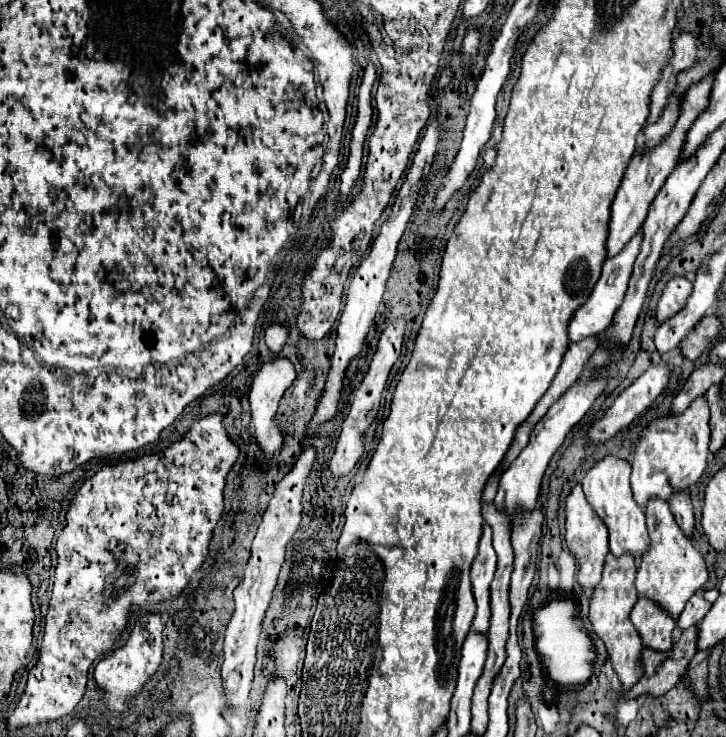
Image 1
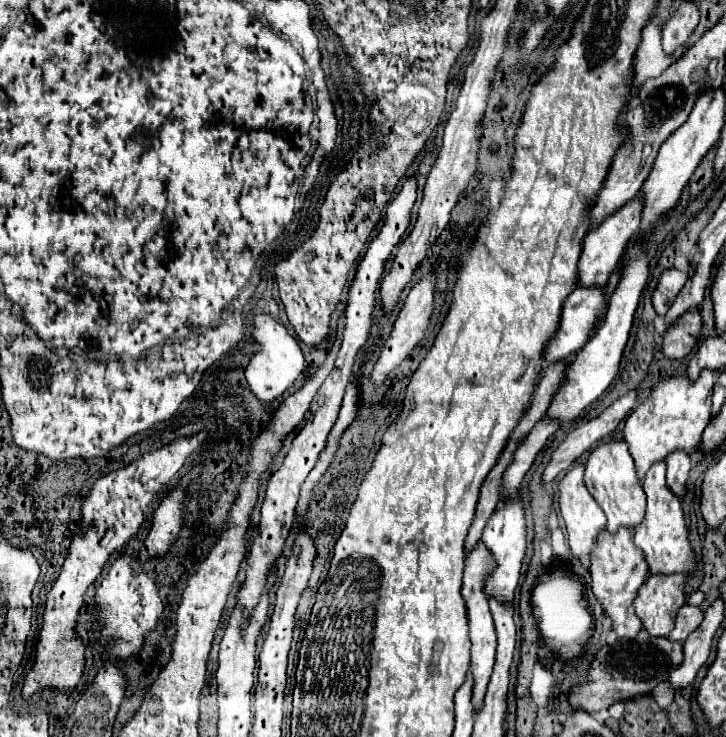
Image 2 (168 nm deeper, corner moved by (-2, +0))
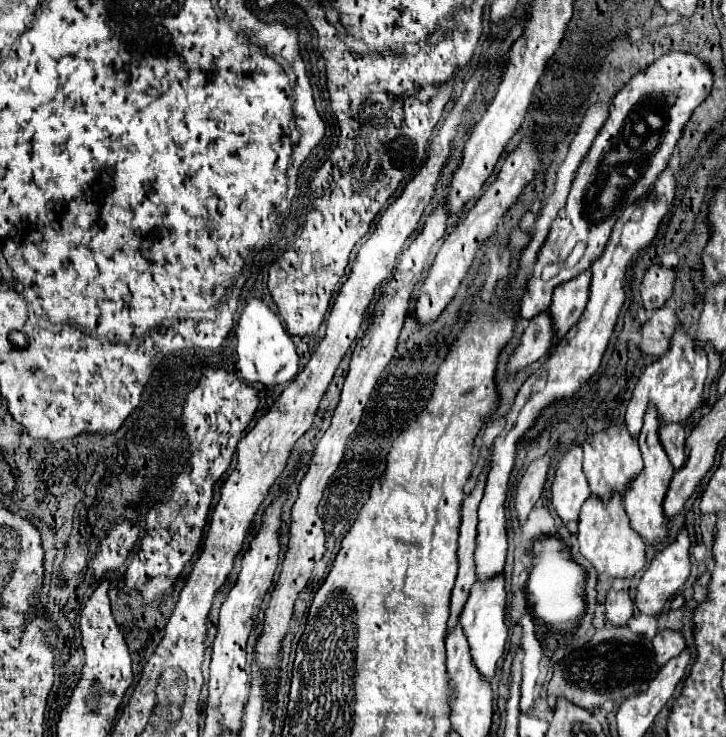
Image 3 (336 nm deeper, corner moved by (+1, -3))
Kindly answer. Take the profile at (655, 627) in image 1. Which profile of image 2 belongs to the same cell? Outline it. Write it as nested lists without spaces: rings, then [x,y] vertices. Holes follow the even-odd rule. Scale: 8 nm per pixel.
[[[650,575],[634,601],[636,615],[654,637],[668,637],[678,609],[686,603],[684,575]]]

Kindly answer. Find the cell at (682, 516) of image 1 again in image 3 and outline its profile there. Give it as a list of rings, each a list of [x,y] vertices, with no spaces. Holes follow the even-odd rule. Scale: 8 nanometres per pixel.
[[[661,424],[659,428],[659,436],[661,436],[661,444],[669,456],[669,460],[673,462],[675,470],[679,470],[685,462],[685,426],[681,424]]]

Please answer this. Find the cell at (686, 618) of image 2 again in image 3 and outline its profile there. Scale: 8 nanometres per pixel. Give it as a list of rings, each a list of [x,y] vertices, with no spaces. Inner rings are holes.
[[[663,630],[653,638],[653,650],[655,650],[655,662],[657,666],[663,666],[673,656],[681,654],[685,650],[685,640],[679,632]]]

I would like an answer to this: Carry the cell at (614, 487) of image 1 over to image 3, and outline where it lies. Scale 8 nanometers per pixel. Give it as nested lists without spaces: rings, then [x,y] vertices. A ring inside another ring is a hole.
[[[609,424],[601,432],[587,436],[583,442],[583,452],[585,452],[583,472],[589,480],[589,488],[603,500],[609,500],[613,492],[623,494],[627,484],[641,472],[643,466],[637,438],[629,434],[625,424]]]

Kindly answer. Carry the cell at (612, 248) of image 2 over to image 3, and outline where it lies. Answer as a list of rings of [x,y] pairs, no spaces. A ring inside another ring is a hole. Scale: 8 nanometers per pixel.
[[[585,270],[577,278],[559,284],[555,288],[549,314],[553,318],[553,328],[557,328],[559,338],[557,342],[553,342],[551,350],[561,342],[561,338],[571,330],[571,326],[579,322],[589,300],[589,284],[591,284],[591,272]]]

